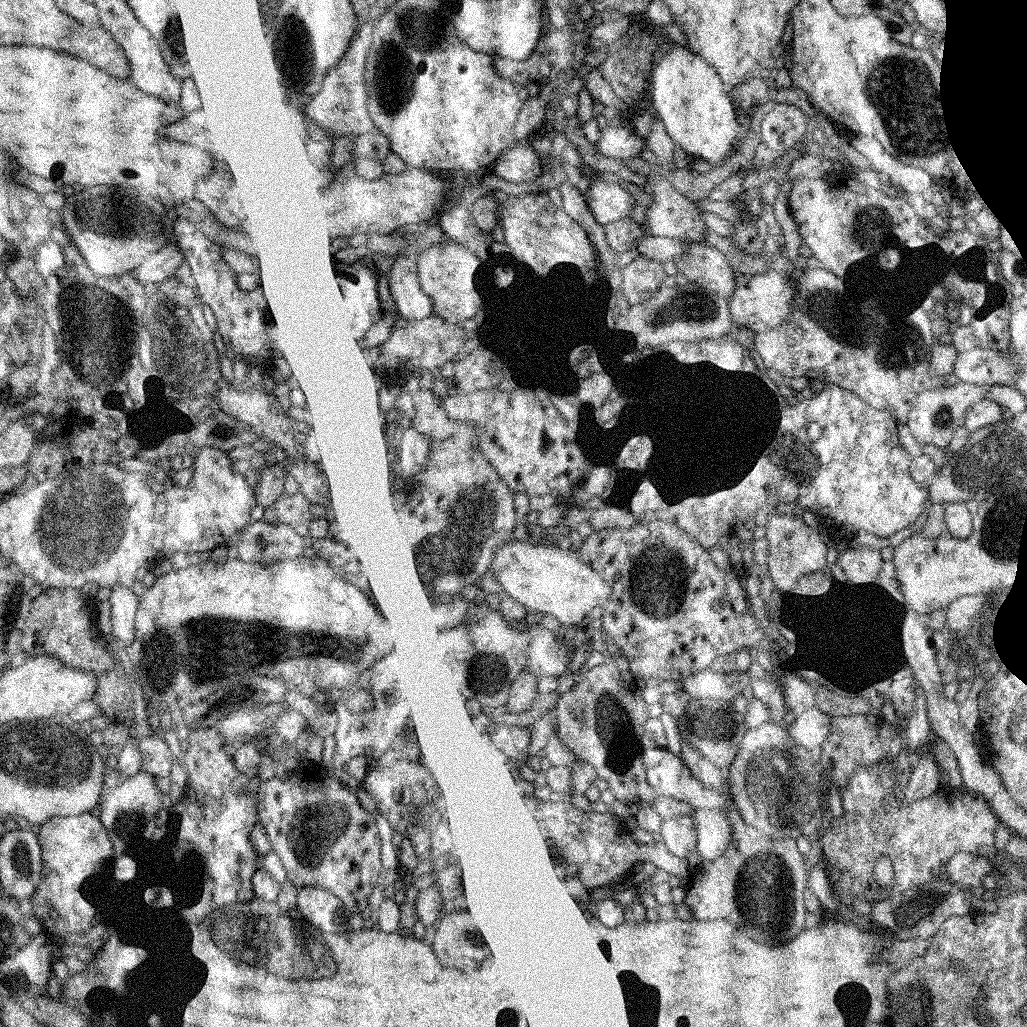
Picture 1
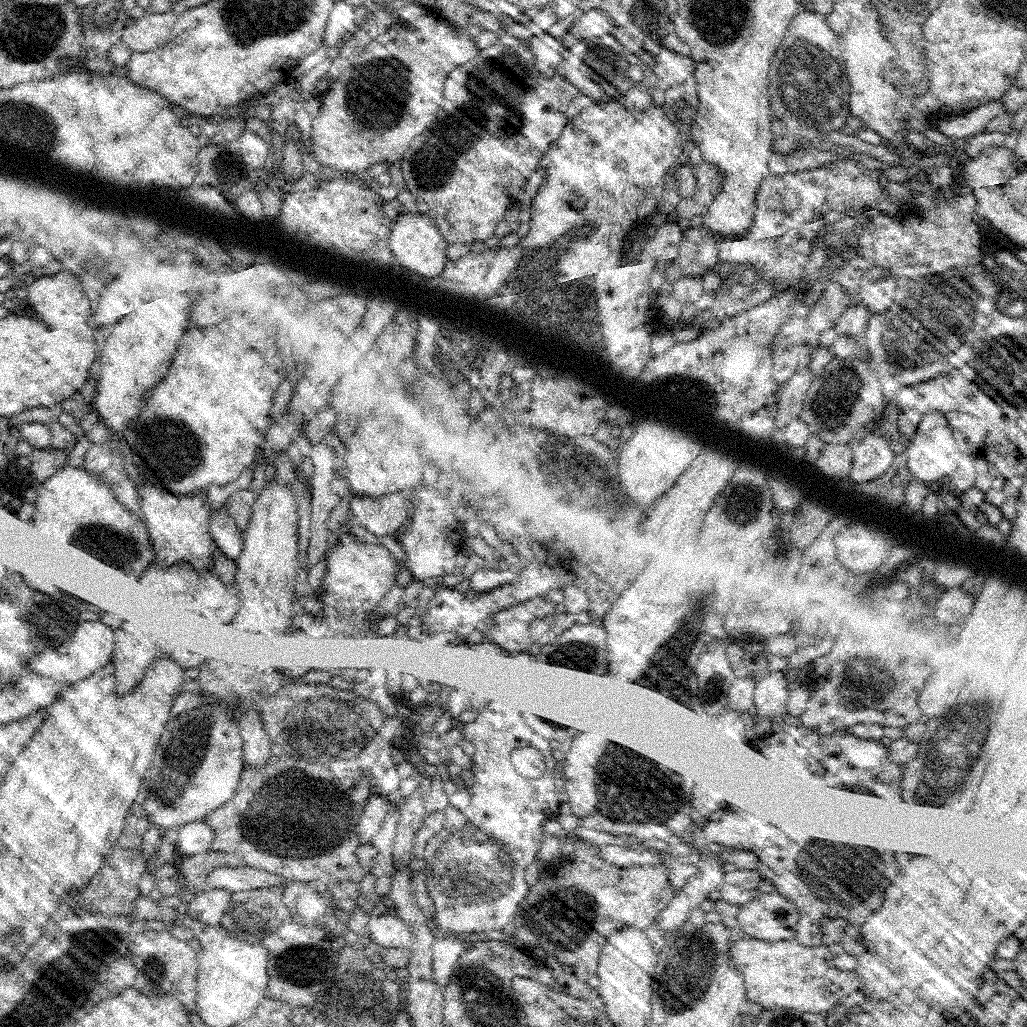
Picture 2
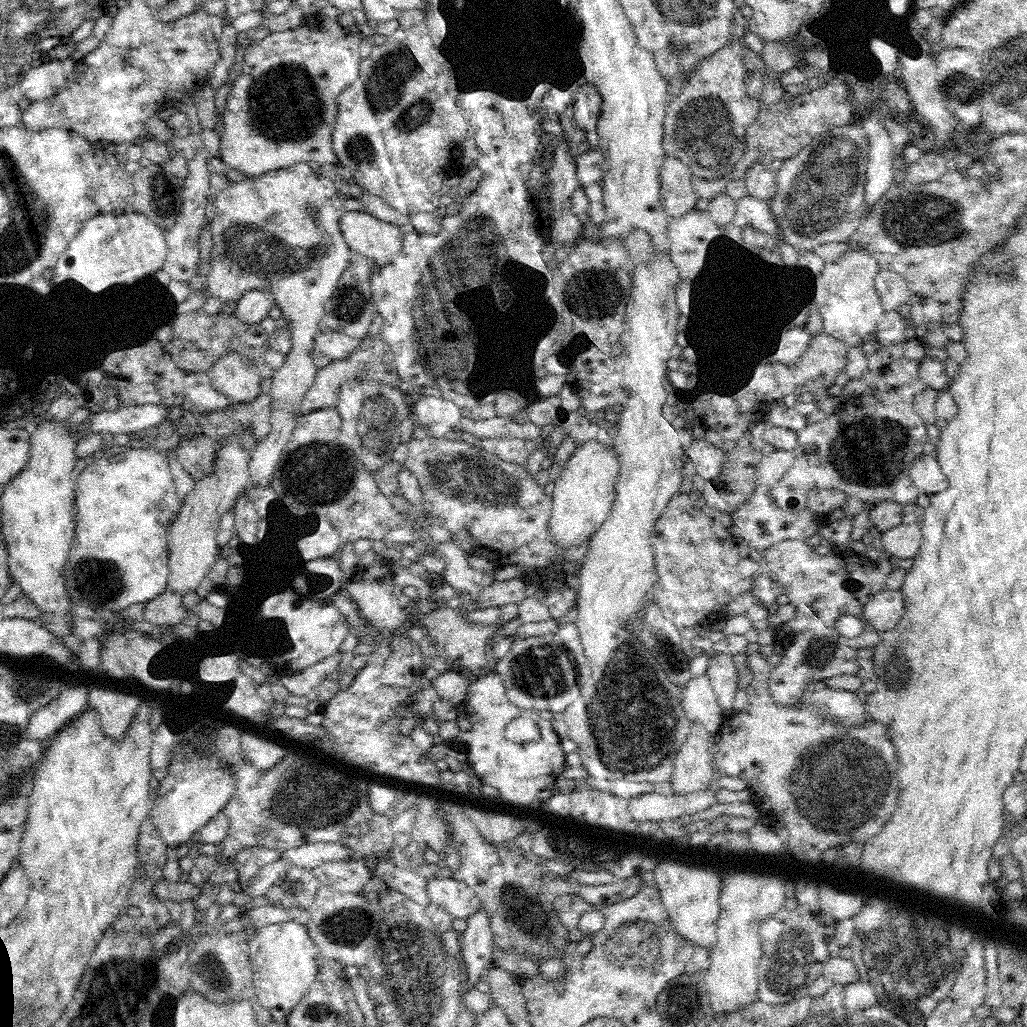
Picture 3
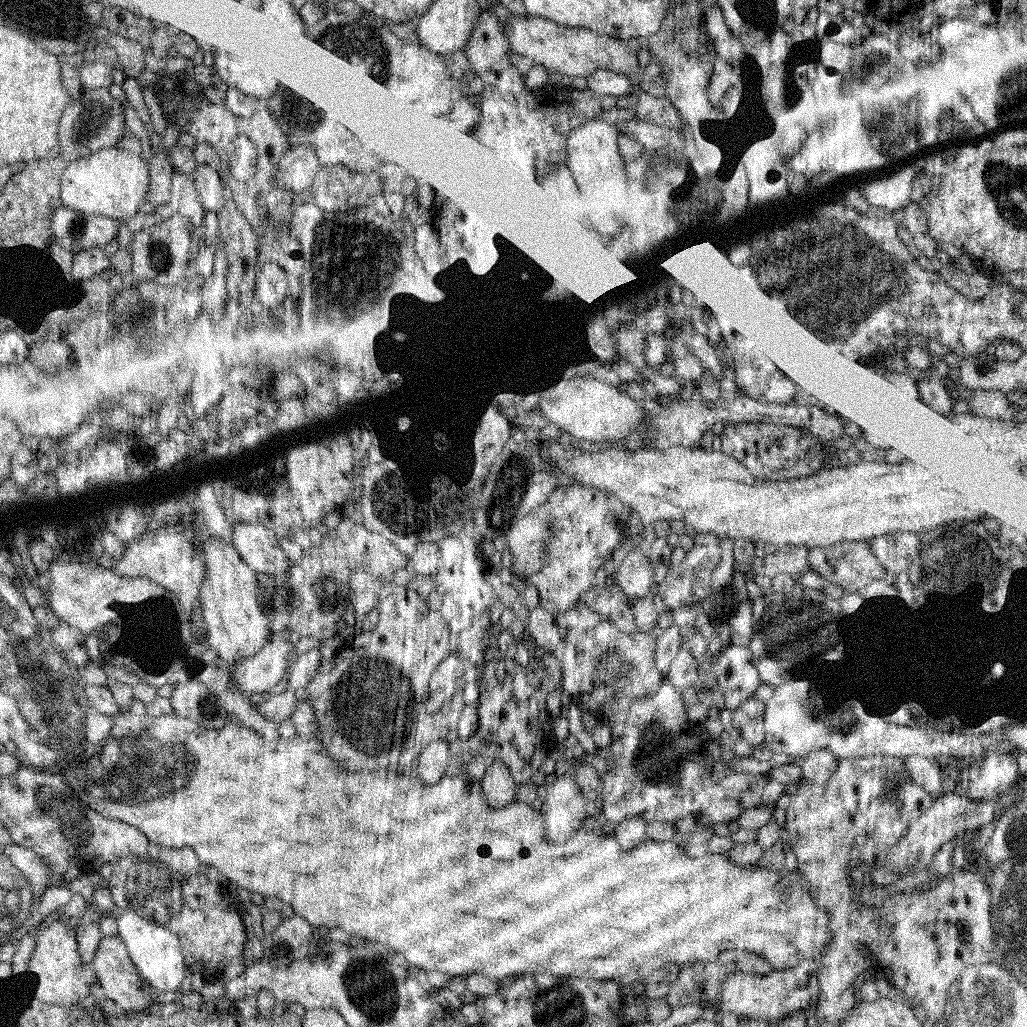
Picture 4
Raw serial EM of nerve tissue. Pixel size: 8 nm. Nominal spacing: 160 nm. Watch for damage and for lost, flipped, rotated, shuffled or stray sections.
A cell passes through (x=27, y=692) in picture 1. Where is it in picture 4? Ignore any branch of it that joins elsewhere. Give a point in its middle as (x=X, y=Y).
(x=165, y=557)

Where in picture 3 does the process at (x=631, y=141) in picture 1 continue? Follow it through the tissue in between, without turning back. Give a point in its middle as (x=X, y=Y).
(x=183, y=261)

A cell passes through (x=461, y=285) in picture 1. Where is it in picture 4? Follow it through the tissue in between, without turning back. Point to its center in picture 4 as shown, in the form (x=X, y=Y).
(x=593, y=158)

